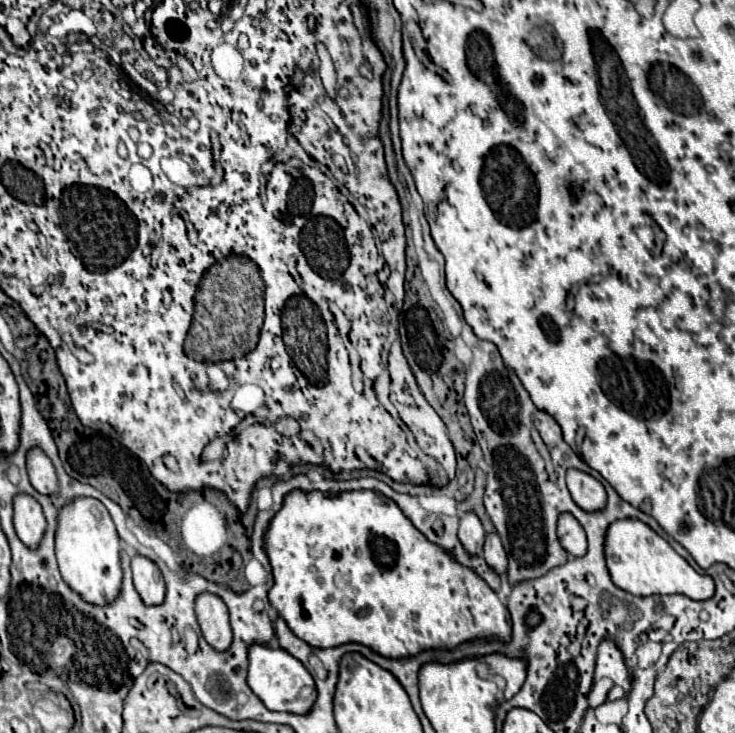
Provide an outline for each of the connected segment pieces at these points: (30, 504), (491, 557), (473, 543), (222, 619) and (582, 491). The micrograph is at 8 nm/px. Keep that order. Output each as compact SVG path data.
M26 494L14 498L14 528L22 544L30 550L38 548L46 530L46 518L42 514L40 504Z
M488 534L486 536L486 542L484 542L484 560L486 560L486 564L498 576L506 576L508 562L506 562L506 552L502 548L502 542L500 542L498 534Z
M468 512L460 518L460 528L458 528L458 538L462 542L462 546L466 548L466 552L470 556L480 556L482 554L482 540L484 540L486 532L478 520L476 514Z
M204 592L196 598L196 616L204 640L216 652L226 652L226 648L232 644L232 628L228 622L226 604L218 596Z
M572 468L566 474L566 482L568 482L568 490L572 494L572 500L584 512L598 512L598 510L606 508L606 490L590 474L584 474L584 472Z

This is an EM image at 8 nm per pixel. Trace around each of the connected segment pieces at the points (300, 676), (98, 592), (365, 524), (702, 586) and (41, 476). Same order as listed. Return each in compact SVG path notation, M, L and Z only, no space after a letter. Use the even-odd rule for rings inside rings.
M252 646L248 652L250 668L248 668L248 686L252 692L264 702L264 706L272 712L288 712L288 714L306 714L314 706L316 686L310 672L304 664L292 658L286 650L270 648L270 646Z
M76 498L58 514L56 558L64 582L88 604L112 604L122 590L120 544L114 522L102 502L94 498Z
M356 490L356 492L342 492L342 494L324 494L324 492L290 492L284 498L282 510L272 518L268 532L264 536L264 548L272 564L272 576L274 576L274 586L268 592L270 604L278 610L280 618L288 624L288 628L306 644L312 648L338 648L342 644L362 644L372 648L372 652L398 660L398 658L414 658L424 650L454 650L462 642L472 642L472 640L500 640L508 644L512 640L512 620L506 610L506 606L498 600L498 596L488 588L488 584L478 578L472 570L460 566L448 552L438 548L436 544L428 542L414 526L412 522L402 514L402 510L388 498L384 498L378 492L368 492L368 490Z
M628 518L610 524L604 554L612 582L634 596L684 594L690 600L710 600L710 596L714 596L712 578L698 574L664 538L640 520Z
M38 448L28 452L28 476L36 492L44 496L54 496L54 492L58 492L58 478L54 466L50 458L46 458L44 452Z

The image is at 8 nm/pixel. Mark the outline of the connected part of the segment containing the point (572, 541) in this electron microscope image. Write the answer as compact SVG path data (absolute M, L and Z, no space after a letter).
M562 514L558 520L558 540L562 544L562 548L578 558L586 554L586 534L582 530L582 526L578 524L578 520L574 520L572 514Z

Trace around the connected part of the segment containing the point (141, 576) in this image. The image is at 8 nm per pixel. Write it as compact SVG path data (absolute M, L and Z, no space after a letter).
M134 556L132 558L132 574L134 574L134 586L146 606L162 604L166 596L166 586L162 572L154 562L150 562L144 556Z

